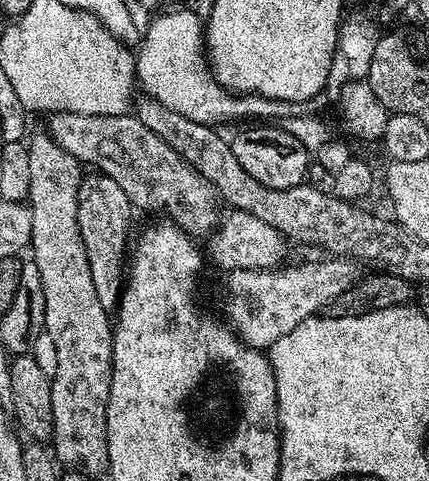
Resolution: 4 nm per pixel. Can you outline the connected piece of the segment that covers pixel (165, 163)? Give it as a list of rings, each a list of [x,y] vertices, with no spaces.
[[[54,112],[48,118],[47,134],[51,139],[82,165],[94,164],[98,173],[112,178],[123,189],[123,194],[127,194],[134,209],[154,212],[157,215],[154,217],[164,218],[197,238],[214,231],[215,193],[207,178],[183,162],[159,134],[151,134],[136,114],[84,116],[74,112]]]

